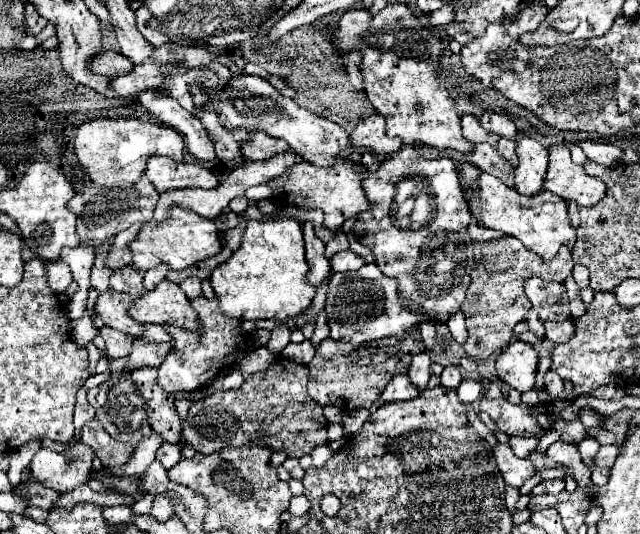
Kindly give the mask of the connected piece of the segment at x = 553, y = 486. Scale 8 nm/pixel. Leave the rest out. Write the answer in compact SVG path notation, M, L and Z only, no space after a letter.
M553 479L553 481L541 481L533 491L531 491L531 497L535 495L543 495L543 493L561 493L565 489L565 481L563 479Z

